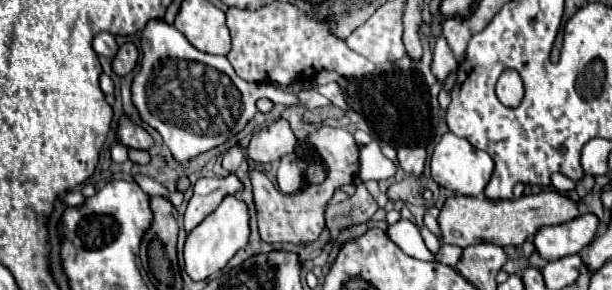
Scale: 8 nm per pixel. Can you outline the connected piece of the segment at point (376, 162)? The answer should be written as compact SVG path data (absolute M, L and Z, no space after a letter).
M371 141L361 149L361 169L359 169L361 181L369 181L369 179L381 181L393 175L395 175L395 163L381 153L379 141Z

